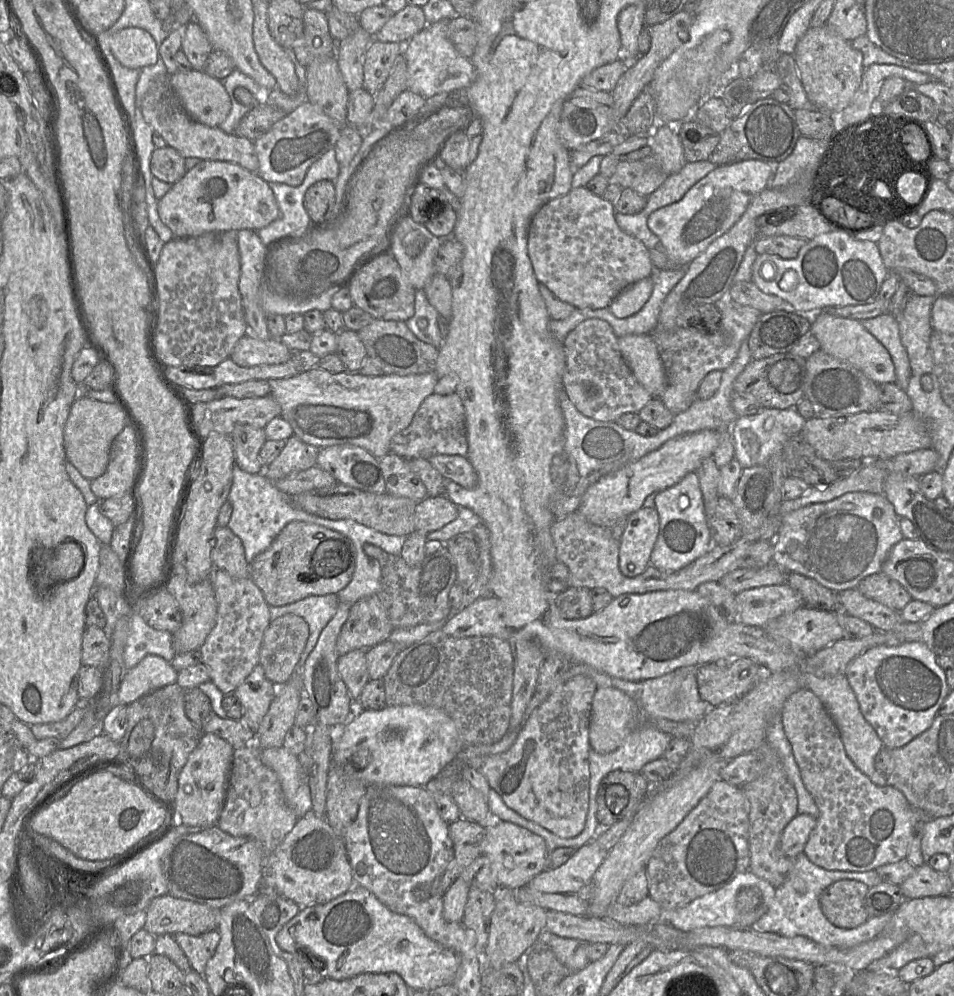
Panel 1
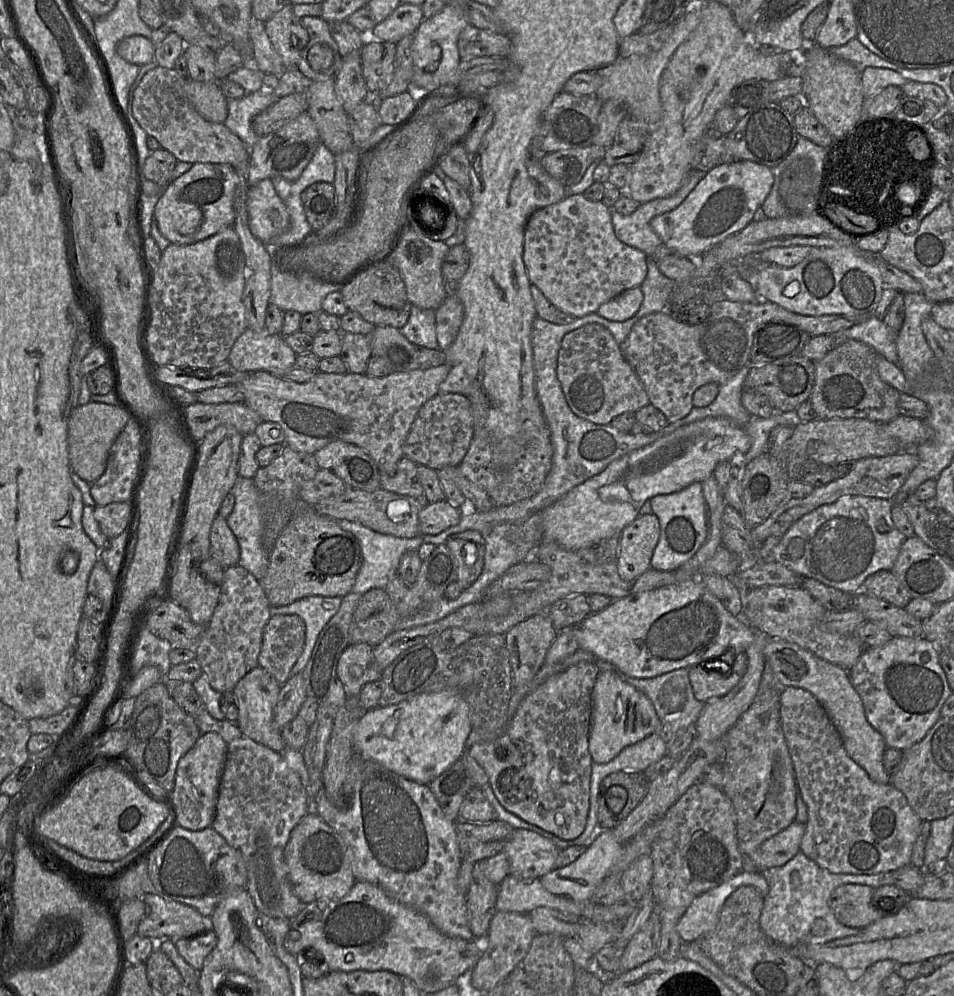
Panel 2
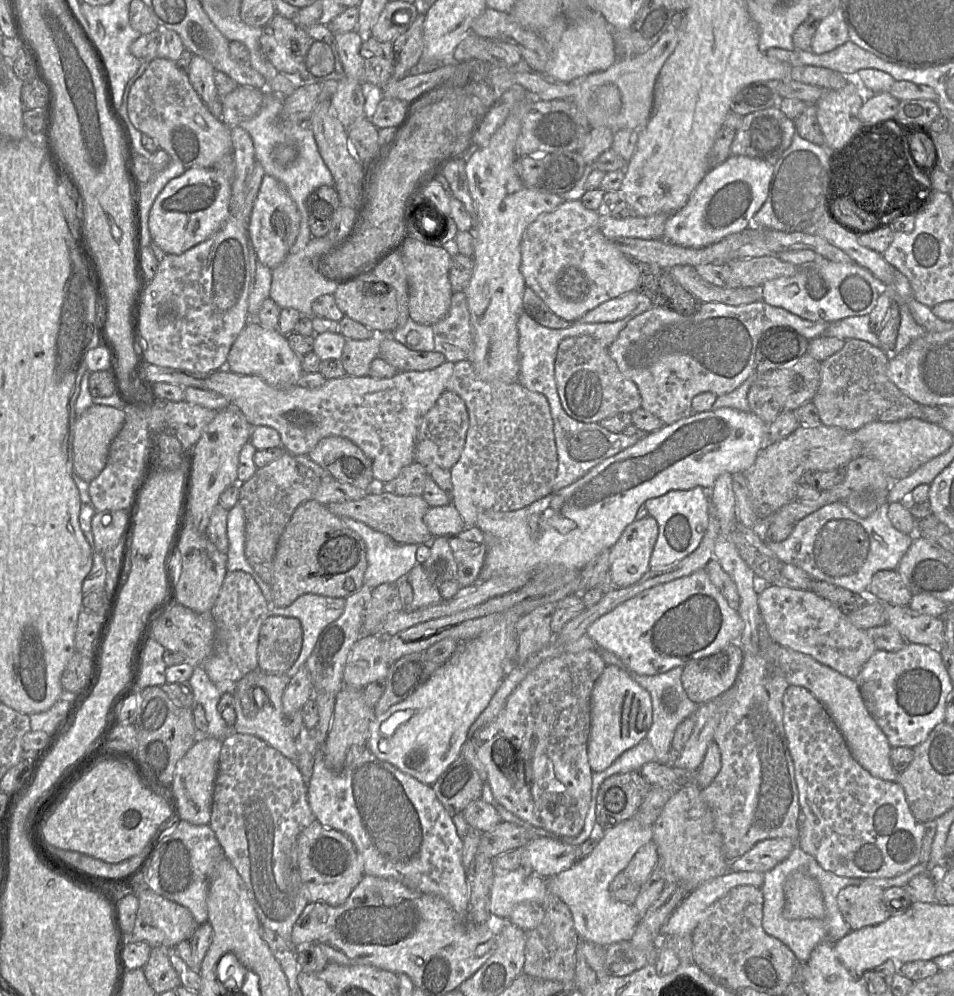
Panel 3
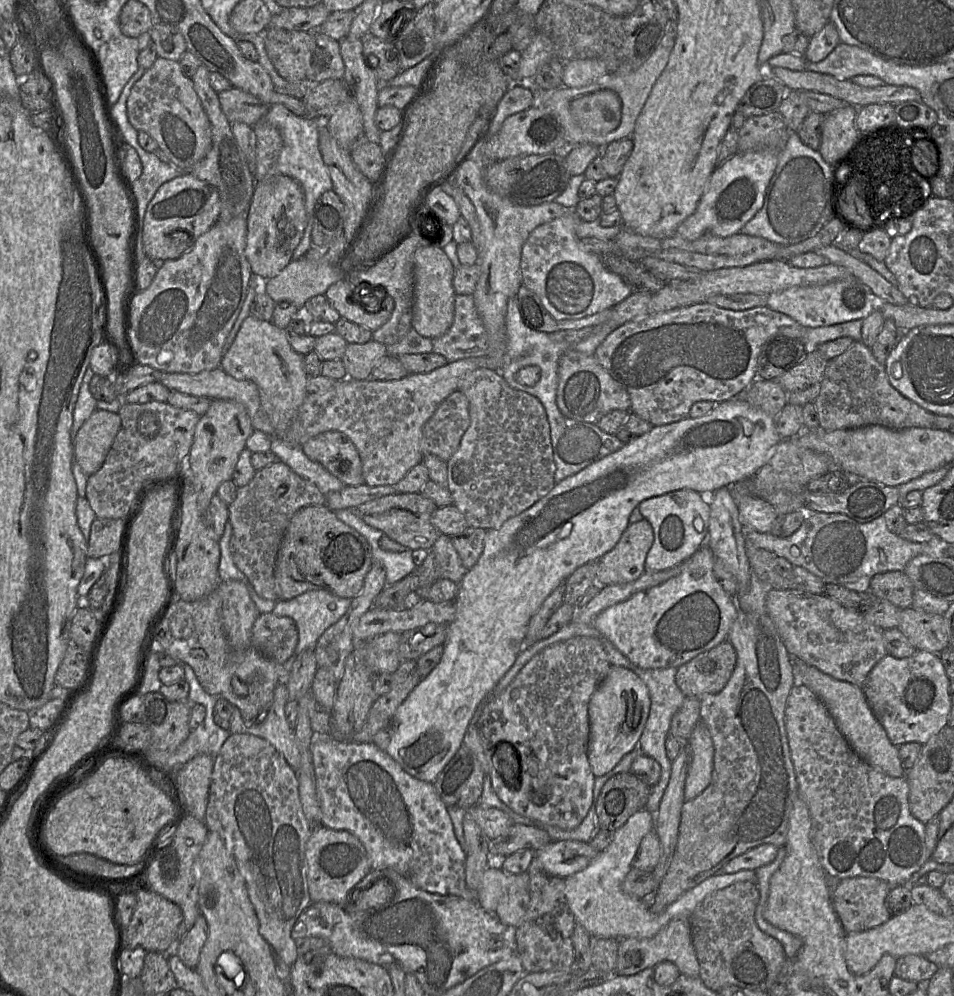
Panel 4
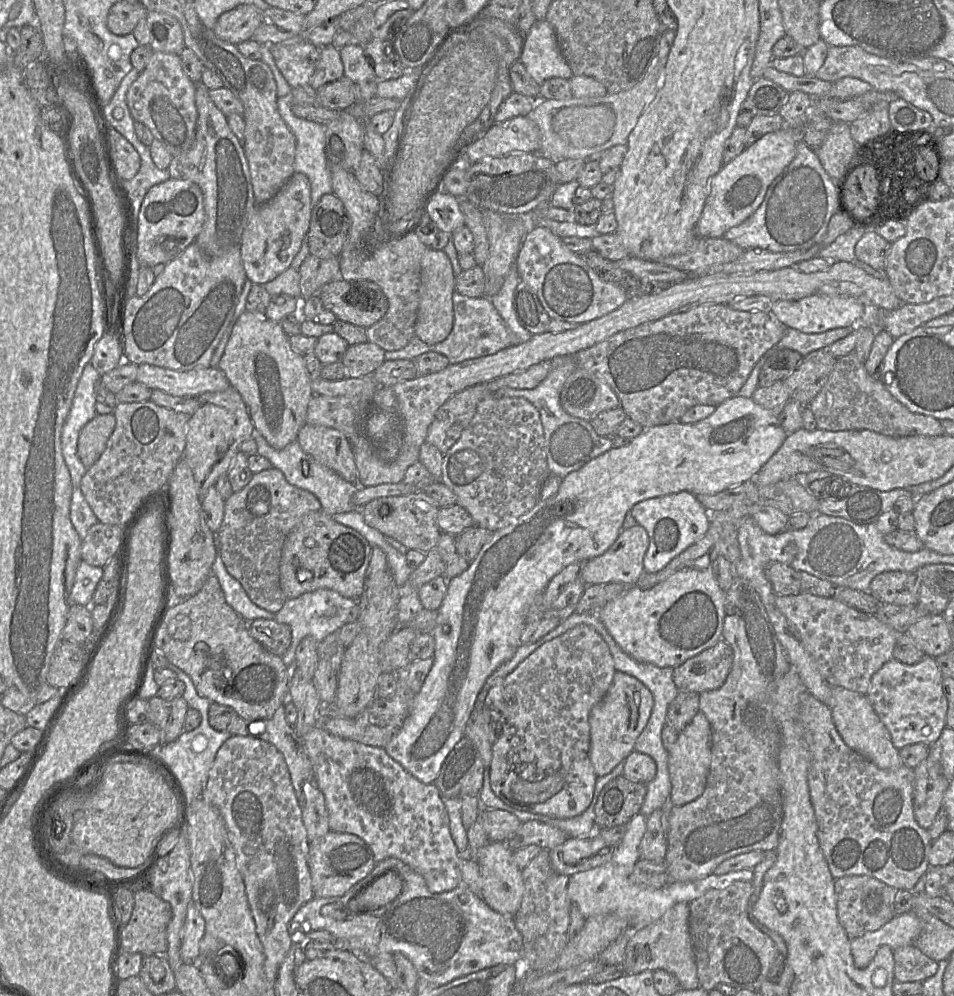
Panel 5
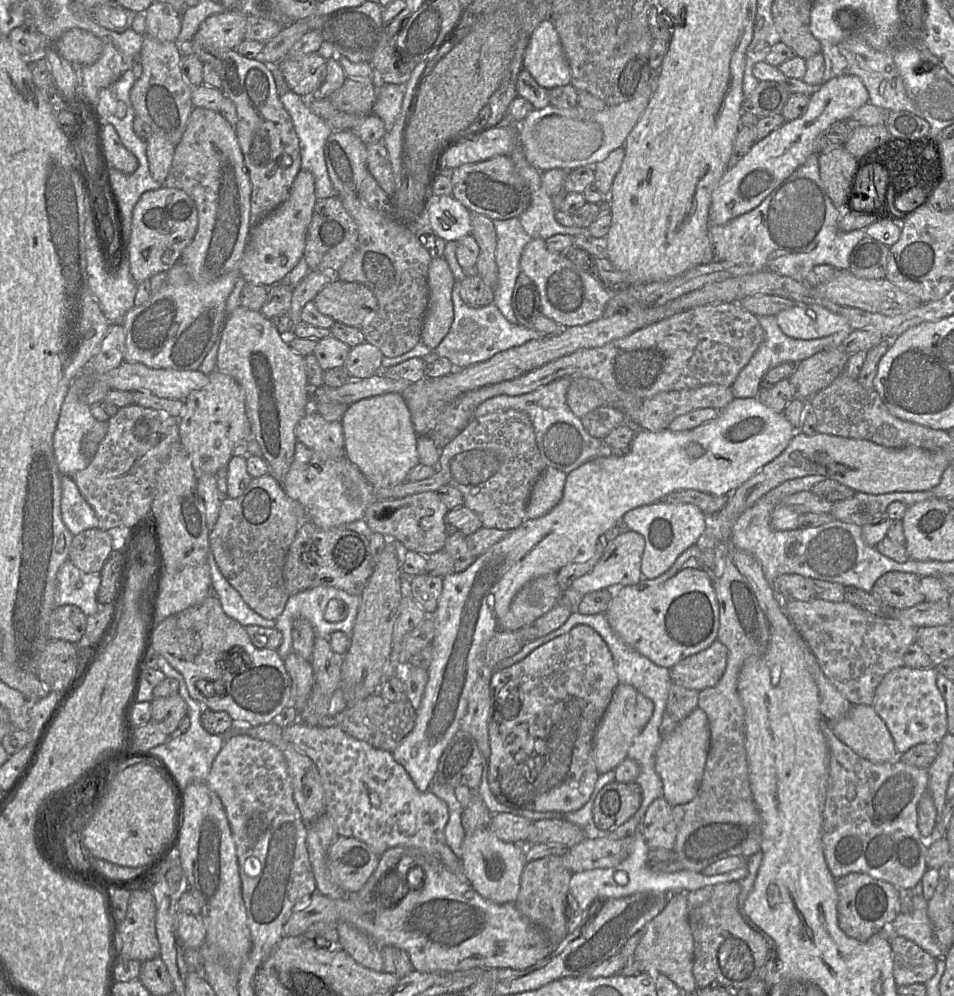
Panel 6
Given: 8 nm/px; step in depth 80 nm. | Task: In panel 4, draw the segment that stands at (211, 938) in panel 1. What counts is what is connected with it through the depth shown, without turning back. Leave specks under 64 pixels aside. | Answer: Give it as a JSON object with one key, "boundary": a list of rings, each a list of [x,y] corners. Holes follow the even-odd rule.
{"boundary":[[[200,913],[194,925],[177,942],[172,952],[189,968],[195,969],[199,962],[201,949],[208,937],[208,925]]]}

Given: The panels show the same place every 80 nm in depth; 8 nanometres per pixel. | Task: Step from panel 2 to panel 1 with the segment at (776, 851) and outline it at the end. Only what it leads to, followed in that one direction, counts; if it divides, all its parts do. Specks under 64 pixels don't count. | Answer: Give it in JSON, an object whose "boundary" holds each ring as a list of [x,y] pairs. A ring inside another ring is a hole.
{"boundary":[[[797,814],[785,827],[780,838],[782,852],[791,858],[804,853],[805,844],[816,826],[816,818],[808,814]]]}

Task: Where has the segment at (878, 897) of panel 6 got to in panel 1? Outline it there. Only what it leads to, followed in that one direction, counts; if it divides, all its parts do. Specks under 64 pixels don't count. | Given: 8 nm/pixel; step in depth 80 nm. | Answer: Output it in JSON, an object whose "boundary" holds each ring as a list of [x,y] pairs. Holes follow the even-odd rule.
{"boundary":[[[843,879],[826,887],[819,897],[824,916],[836,927],[852,929],[865,923],[869,916],[864,907],[868,886]]]}

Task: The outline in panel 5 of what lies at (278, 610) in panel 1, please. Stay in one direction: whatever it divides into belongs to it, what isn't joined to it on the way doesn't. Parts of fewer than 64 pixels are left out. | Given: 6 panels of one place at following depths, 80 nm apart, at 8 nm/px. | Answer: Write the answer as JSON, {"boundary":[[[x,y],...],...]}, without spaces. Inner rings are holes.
{"boundary":[[[318,589],[297,598],[287,599],[282,608],[275,613],[275,620],[278,623],[287,624],[291,628],[291,644],[282,657],[284,662],[289,668],[293,666],[296,648],[303,638],[311,636],[320,643],[344,624],[356,621],[358,613],[357,600],[346,598],[330,589]]]}

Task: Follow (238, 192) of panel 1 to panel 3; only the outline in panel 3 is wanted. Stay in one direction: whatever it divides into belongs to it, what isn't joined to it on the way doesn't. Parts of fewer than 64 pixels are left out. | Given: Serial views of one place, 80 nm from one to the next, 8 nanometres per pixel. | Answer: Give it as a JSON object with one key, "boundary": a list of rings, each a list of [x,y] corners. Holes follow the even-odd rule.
{"boundary":[[[189,168],[181,176],[170,180],[163,190],[159,193],[155,199],[150,213],[149,213],[149,232],[151,235],[152,243],[160,248],[165,254],[180,255],[191,249],[195,245],[210,238],[227,220],[230,214],[230,197],[231,197],[231,183],[222,175],[221,172],[217,172],[212,168]],[[265,174],[254,200],[248,223],[248,238],[257,259],[270,269],[287,257],[300,228],[300,214],[288,191],[277,179]]]}

